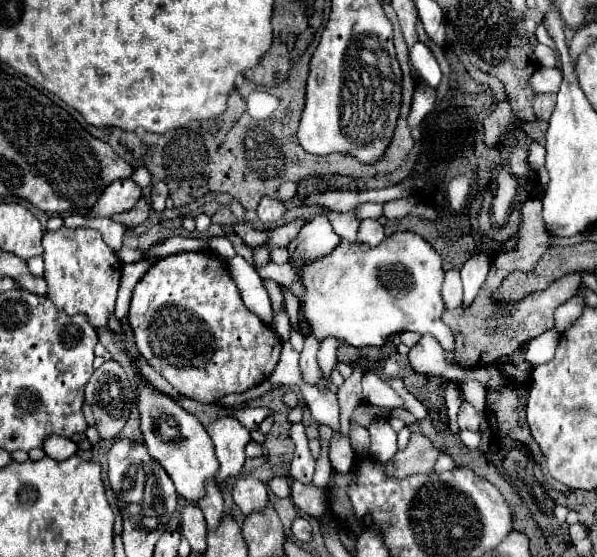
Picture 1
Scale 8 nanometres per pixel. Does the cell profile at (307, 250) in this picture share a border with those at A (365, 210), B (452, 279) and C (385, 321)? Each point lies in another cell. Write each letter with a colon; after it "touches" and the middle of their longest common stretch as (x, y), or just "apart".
A: apart
B: apart
C: touches (321, 256)

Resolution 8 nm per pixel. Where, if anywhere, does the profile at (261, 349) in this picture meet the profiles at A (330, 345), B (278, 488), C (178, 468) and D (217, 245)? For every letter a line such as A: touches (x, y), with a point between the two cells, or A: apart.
A: apart
B: apart
C: touches (136, 348)
D: touches (218, 254)

